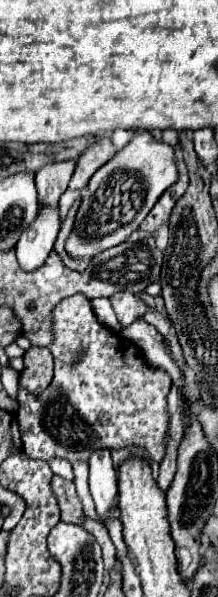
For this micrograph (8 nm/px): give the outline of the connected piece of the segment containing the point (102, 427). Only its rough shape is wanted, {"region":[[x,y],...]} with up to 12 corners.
{"region":[[54,309],[54,381],[18,389],[28,457],[162,461],[172,379],[100,325]]}

